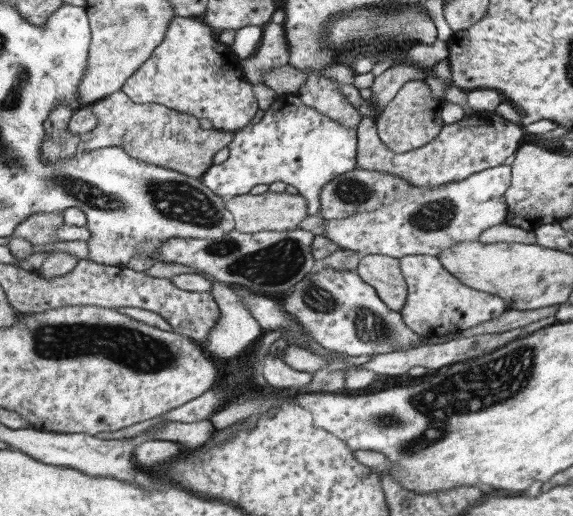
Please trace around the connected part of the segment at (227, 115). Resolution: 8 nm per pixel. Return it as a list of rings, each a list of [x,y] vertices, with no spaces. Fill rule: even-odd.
[[[175,16],[162,42],[125,80],[120,91],[132,102],[162,105],[197,119],[206,118],[216,130],[236,132],[258,112],[250,85],[241,72],[240,59],[212,36],[201,18]]]

